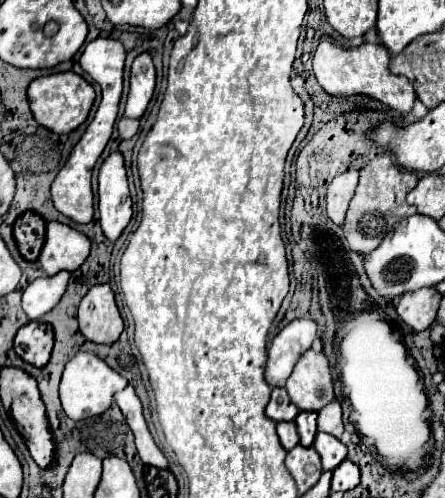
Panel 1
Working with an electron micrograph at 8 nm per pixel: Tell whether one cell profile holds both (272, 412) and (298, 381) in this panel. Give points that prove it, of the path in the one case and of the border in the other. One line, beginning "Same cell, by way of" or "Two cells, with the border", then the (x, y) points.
Two cells, with the border (284, 387), (291, 402), (300, 411)

